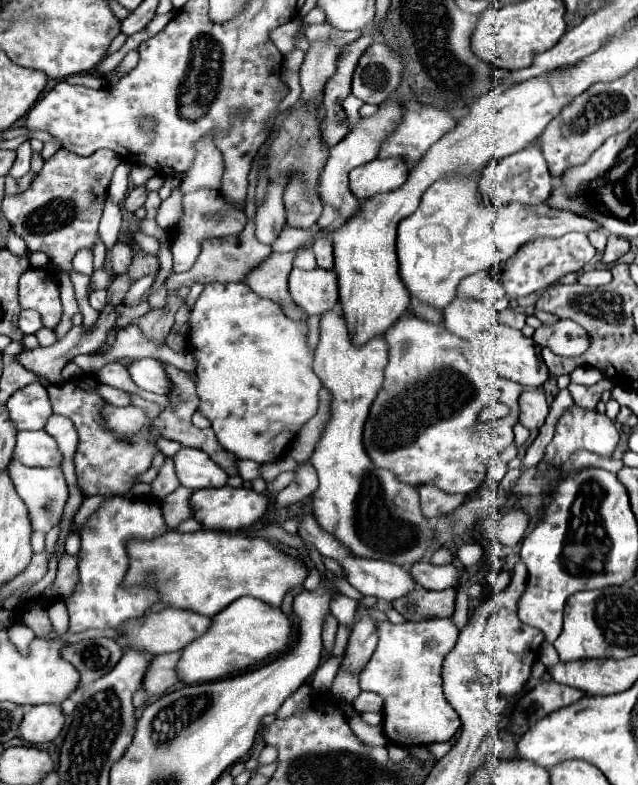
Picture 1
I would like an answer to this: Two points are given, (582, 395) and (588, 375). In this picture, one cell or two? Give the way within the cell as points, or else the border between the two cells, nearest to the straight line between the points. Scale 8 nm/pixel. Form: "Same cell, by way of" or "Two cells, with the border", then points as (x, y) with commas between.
Two cells, with the border (571, 382), (579, 383), (580, 385), (591, 386), (603, 380), (606, 377)

